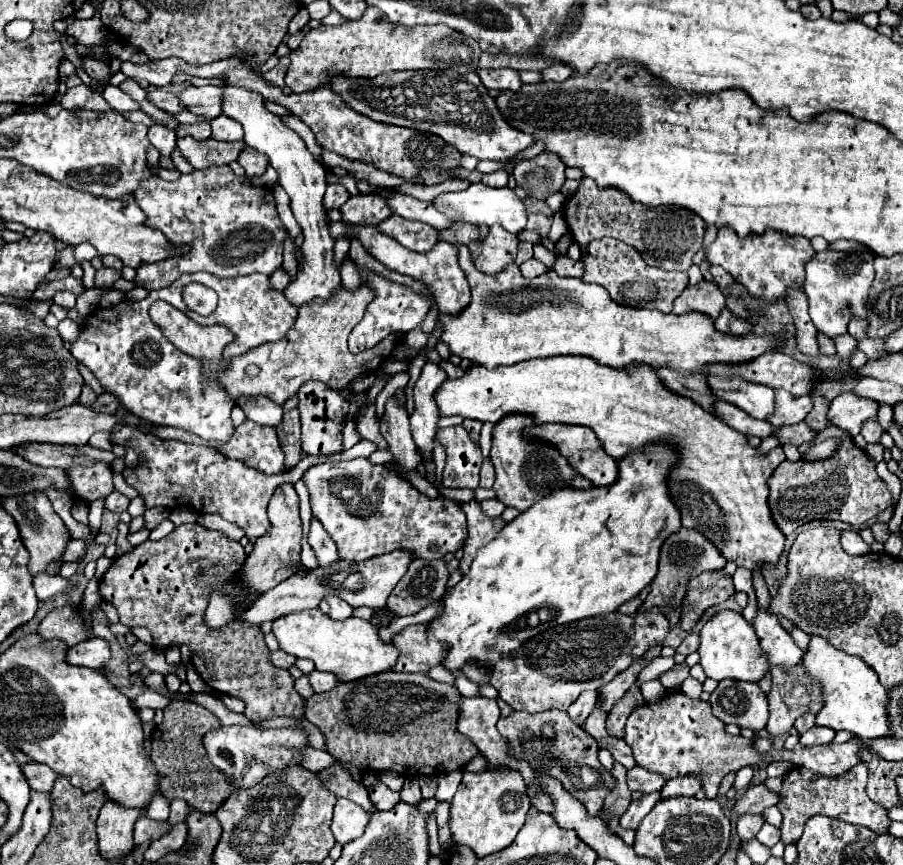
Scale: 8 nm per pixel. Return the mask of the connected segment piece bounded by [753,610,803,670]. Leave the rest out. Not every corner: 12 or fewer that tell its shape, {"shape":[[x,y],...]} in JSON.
{"shape":[[759,610],[753,620],[771,666],[791,670],[803,650],[777,616]]}

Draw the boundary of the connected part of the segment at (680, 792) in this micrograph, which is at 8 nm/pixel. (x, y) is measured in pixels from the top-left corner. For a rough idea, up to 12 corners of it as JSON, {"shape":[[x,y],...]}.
{"shape":[[689,776],[667,780],[659,790],[661,800],[695,796],[699,782]]}

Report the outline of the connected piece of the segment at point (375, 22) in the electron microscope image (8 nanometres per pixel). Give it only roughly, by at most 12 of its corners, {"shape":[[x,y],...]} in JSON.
{"shape":[[377,8],[321,24],[289,54],[285,84],[329,72],[477,70],[479,44],[453,28],[399,28]]}

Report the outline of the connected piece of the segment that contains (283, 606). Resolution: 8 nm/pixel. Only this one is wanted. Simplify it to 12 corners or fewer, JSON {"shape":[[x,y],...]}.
{"shape":[[411,550],[291,576],[243,614],[259,626],[317,608],[327,594],[383,608]]}

